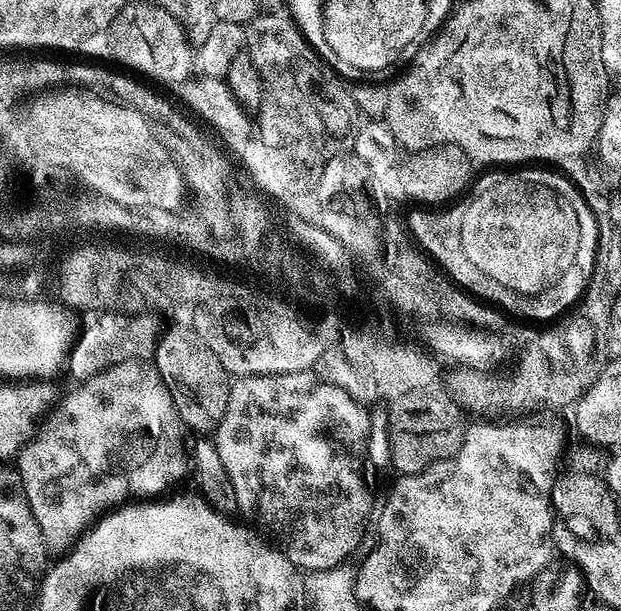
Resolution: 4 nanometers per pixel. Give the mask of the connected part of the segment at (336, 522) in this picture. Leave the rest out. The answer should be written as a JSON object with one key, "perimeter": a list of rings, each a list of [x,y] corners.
{"perimeter":[[[306,370],[236,378],[228,387],[226,412],[215,428],[214,441],[218,448],[218,457],[226,468],[226,476],[230,478],[230,484],[234,488],[236,509],[241,515],[244,513],[249,518],[247,521],[257,531],[263,532],[275,543],[281,553],[292,561],[297,571],[311,572],[343,566],[349,561],[348,557],[360,546],[360,537],[364,534],[364,521],[368,518],[368,490],[364,487],[364,478],[360,473],[363,472],[364,466],[366,467],[366,451],[370,445],[368,429],[372,426],[364,410],[367,409],[364,409],[361,403],[356,402],[346,392],[342,392],[342,388],[334,388],[334,384],[326,384],[321,378],[316,377],[315,373]]]}

